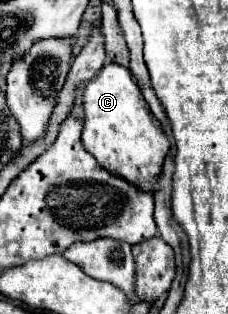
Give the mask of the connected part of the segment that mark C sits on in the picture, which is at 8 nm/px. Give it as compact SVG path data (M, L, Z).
M116 61L106 63L94 79L84 85L82 93L84 129L82 145L110 173L124 177L140 189L154 191L162 161L170 151L170 141L160 123L150 113L128 67Z

